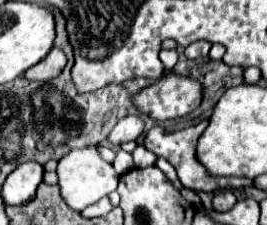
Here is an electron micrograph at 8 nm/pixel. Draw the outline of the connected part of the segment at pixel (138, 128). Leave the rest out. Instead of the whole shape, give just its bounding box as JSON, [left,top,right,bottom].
[108,117,144,147]

